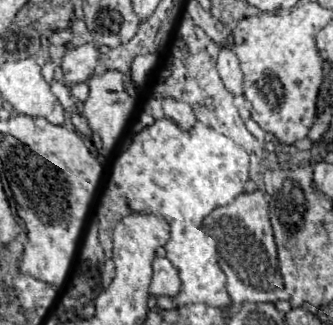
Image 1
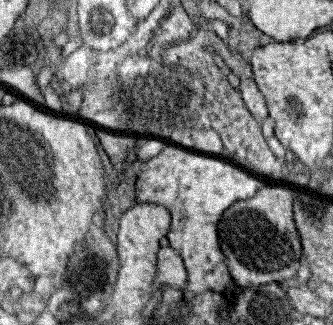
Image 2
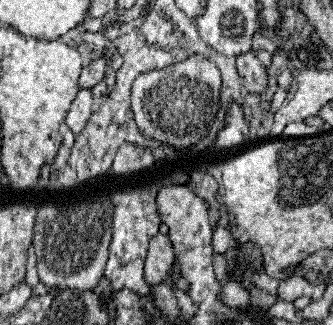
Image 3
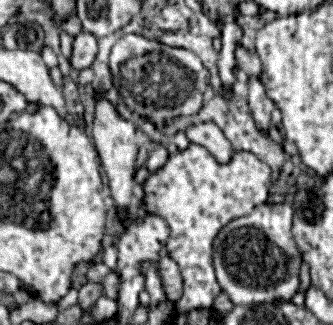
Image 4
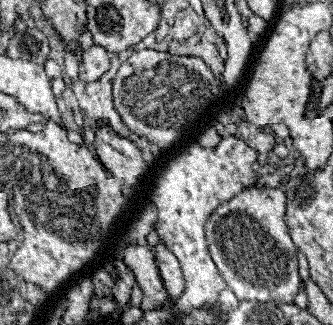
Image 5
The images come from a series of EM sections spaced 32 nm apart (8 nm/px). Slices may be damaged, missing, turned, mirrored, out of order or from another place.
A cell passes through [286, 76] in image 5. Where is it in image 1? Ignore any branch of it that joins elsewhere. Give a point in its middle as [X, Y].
[277, 52]

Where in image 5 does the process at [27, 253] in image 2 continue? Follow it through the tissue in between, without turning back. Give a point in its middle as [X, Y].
[88, 225]

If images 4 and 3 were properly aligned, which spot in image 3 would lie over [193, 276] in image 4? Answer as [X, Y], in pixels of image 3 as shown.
[131, 256]

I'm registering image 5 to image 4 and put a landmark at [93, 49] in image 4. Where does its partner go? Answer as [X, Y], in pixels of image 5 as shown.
[102, 64]

